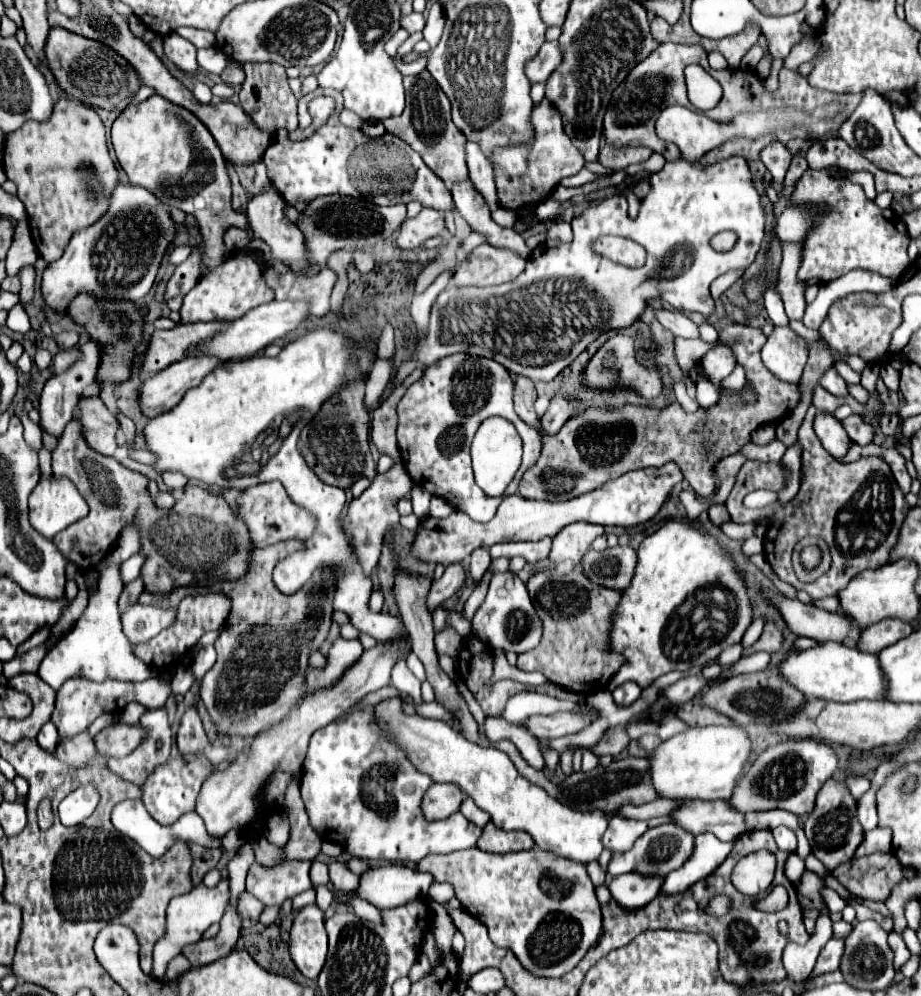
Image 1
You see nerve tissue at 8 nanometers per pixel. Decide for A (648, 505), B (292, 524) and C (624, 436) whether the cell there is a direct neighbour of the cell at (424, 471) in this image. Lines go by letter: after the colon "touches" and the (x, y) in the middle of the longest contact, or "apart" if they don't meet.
A: touches (477, 520)
B: apart
C: touches (526, 424)

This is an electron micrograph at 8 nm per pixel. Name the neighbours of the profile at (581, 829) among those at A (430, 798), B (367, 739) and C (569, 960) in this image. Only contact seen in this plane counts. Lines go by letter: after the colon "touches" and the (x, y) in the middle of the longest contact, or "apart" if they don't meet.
A: touches (454, 784)
B: touches (400, 747)
C: touches (558, 855)

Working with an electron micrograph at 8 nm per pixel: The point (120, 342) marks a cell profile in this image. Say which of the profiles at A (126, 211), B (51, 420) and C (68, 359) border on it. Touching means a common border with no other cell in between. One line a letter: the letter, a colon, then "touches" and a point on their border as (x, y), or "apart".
A: touches (99, 297)
B: touches (99, 357)
C: apart

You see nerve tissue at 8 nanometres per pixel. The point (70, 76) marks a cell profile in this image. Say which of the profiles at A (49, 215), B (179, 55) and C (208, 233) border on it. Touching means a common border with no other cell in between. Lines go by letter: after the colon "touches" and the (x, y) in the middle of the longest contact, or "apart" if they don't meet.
A: touches (82, 102)
B: apart
C: touches (125, 108)

